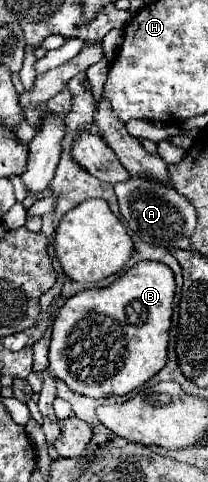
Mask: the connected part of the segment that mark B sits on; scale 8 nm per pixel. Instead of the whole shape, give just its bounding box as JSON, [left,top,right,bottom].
[48,261,174,397]

